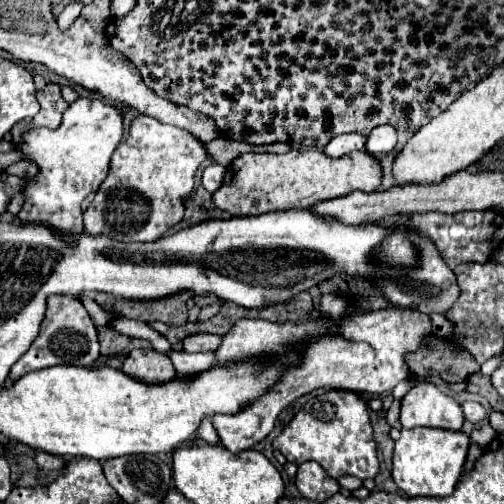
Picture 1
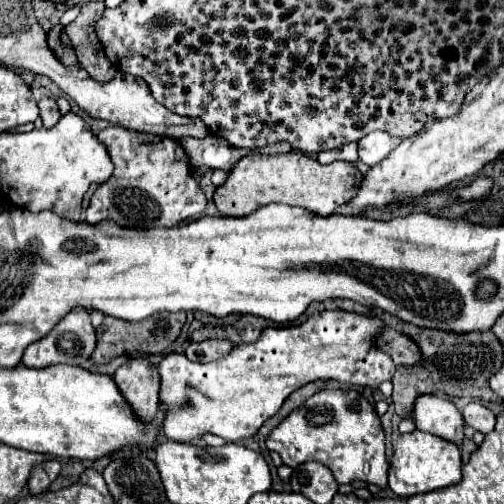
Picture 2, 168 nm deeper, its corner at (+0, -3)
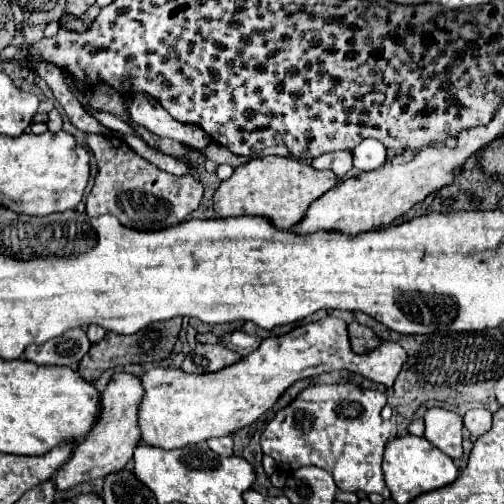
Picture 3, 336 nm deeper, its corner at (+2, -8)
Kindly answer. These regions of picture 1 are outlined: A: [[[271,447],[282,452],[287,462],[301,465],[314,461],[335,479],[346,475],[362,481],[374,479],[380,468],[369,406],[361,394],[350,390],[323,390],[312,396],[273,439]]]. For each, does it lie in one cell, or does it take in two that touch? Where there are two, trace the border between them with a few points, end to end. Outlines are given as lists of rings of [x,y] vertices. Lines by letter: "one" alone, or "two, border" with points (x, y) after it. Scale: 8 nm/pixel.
A: one

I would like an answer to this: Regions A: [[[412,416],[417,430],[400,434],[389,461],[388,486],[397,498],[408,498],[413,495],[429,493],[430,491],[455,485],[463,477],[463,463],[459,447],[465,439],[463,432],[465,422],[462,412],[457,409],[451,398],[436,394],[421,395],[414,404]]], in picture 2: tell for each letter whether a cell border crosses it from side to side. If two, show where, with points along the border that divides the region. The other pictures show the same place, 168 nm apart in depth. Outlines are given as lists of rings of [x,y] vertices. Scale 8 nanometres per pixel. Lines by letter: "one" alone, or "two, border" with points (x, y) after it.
A: two, border (417, 430), (435, 434), (459, 446)

